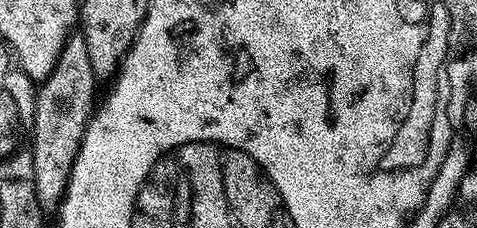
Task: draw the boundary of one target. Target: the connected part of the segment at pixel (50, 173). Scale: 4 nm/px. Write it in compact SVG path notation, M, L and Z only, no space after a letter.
M79 33L69 35L68 40L62 45L62 51L58 53L58 61L54 69L36 87L36 108L30 128L32 134L32 144L30 150L34 161L34 181L36 182L36 192L38 201L44 209L55 208L59 204L64 187L68 183L68 175L72 172L72 161L76 158L76 152L80 149L80 142L84 136L84 130L88 128L88 121L92 118L94 110L94 99L92 94L96 91L98 77L90 65L90 53L86 53L86 41Z

